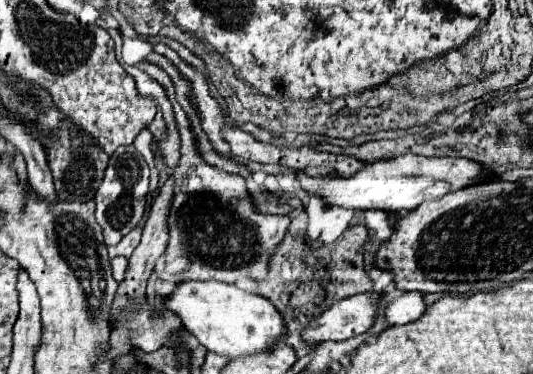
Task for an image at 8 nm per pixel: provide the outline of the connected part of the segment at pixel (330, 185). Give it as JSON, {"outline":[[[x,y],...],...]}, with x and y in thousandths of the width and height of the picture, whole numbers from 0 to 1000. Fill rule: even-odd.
{"outline":[[[756,412],[734,428],[711,428],[677,449],[659,481],[617,471],[595,508],[602,535],[617,551],[644,551],[666,561],[722,561],[760,567],[779,561],[797,535],[797,508],[820,487],[842,487],[850,508],[917,487],[917,449],[880,422],[801,422],[782,412]]]}

